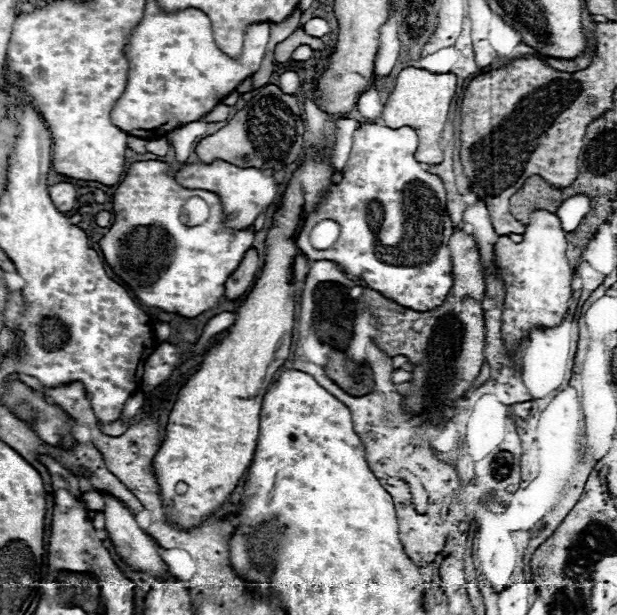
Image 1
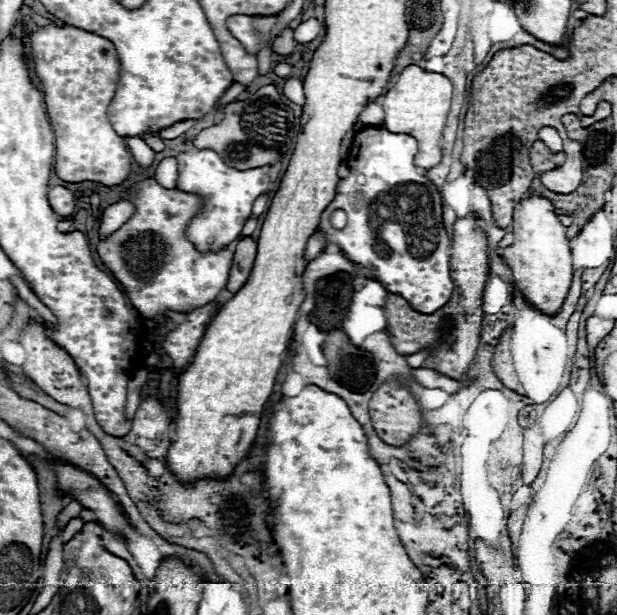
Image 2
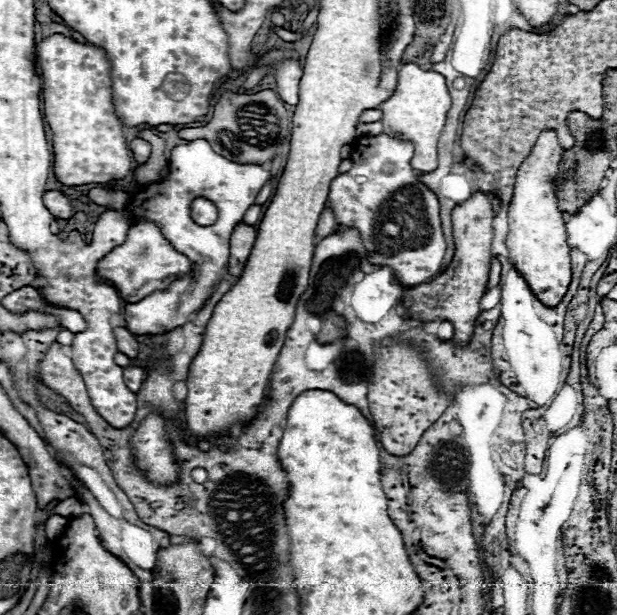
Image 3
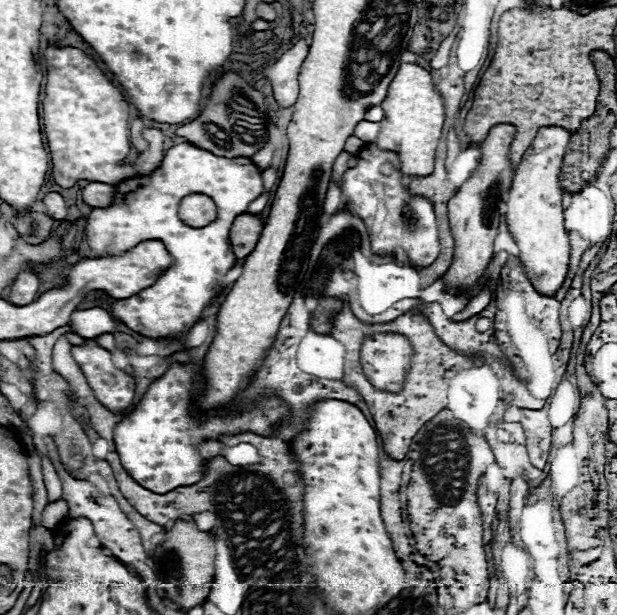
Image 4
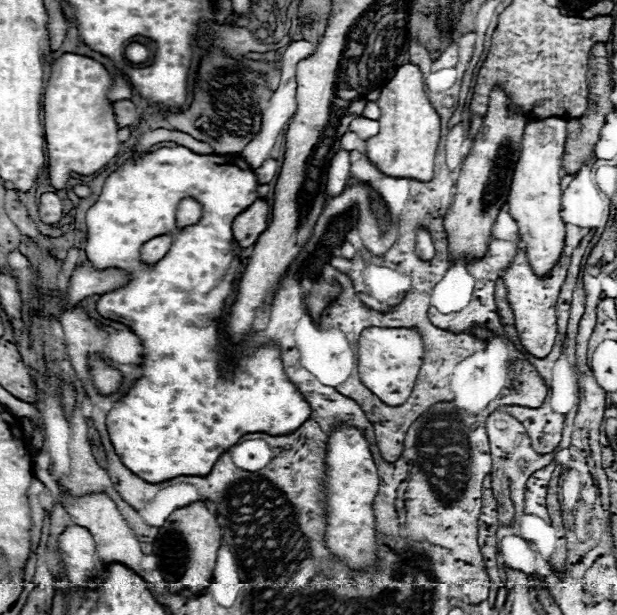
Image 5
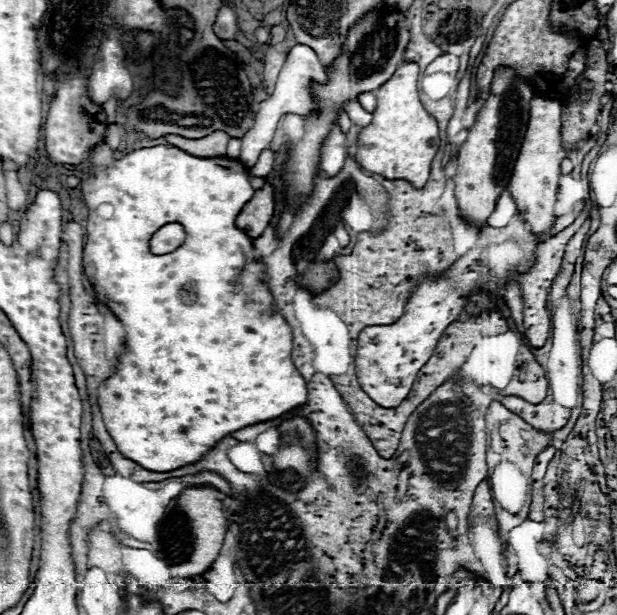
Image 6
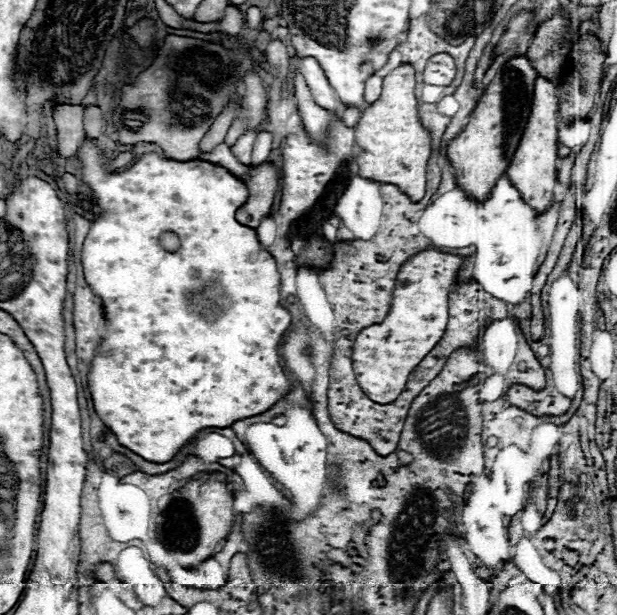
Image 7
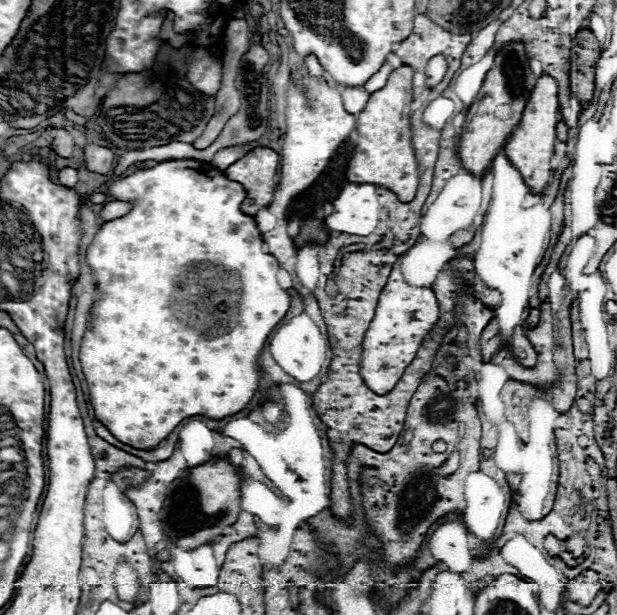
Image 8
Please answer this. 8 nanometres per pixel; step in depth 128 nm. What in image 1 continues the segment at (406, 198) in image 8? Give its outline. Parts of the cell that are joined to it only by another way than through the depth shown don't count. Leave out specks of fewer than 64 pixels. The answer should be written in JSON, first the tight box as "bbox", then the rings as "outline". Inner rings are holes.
{"bbox":[382,68,458,164],"outline":[[[404,68],[398,74],[396,86],[394,86],[392,94],[388,96],[382,118],[384,118],[384,124],[388,128],[410,126],[410,128],[416,130],[418,140],[420,140],[418,150],[416,150],[418,162],[424,162],[424,164],[442,162],[442,150],[440,150],[438,142],[440,142],[440,136],[442,136],[442,128],[446,124],[450,100],[456,92],[456,82],[458,80],[452,72],[434,74],[434,72],[428,72],[428,70],[422,70],[422,68]]]}

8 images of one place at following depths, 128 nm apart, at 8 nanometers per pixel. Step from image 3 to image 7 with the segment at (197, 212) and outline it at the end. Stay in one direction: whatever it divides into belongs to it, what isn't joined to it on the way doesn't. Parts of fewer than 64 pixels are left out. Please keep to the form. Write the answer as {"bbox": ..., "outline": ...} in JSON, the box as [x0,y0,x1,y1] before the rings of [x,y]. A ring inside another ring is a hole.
{"bbox":[160,232,180,252],"outline":[[[164,232],[160,236],[160,244],[162,244],[164,250],[170,250],[170,252],[174,252],[174,250],[180,248],[180,240],[178,240],[178,236],[174,232]]]}

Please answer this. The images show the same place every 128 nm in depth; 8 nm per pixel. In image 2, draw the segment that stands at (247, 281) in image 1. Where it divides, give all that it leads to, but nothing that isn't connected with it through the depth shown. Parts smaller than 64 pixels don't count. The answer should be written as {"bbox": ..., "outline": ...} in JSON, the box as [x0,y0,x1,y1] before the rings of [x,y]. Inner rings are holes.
{"bbox":[226,238,256,292],"outline":[[[242,238],[234,250],[234,262],[232,262],[226,290],[238,292],[246,284],[246,280],[252,272],[254,258],[256,258],[256,242],[252,238]]]}

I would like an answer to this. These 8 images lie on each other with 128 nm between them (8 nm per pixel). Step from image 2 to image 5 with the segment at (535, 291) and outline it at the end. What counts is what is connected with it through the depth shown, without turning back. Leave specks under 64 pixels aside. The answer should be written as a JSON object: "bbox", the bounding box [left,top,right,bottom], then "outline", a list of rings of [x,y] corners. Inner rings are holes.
{"bbox":[508,118,568,276],"outline":[[[544,118],[526,124],[520,146],[520,158],[516,162],[508,194],[508,212],[518,224],[520,238],[526,244],[524,252],[536,276],[548,276],[552,268],[558,264],[564,250],[566,228],[560,218],[560,182],[564,176],[562,154],[566,134],[568,132],[564,118]]]}

